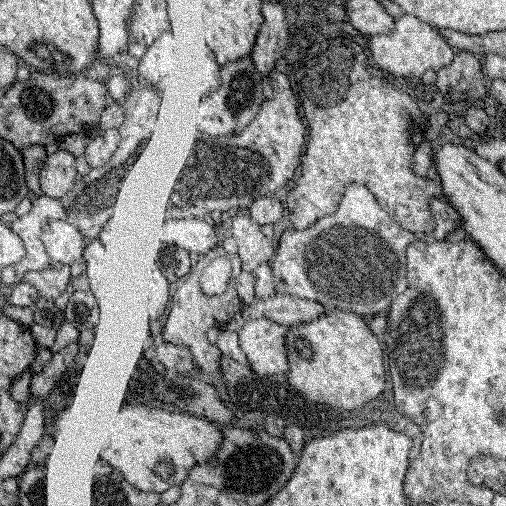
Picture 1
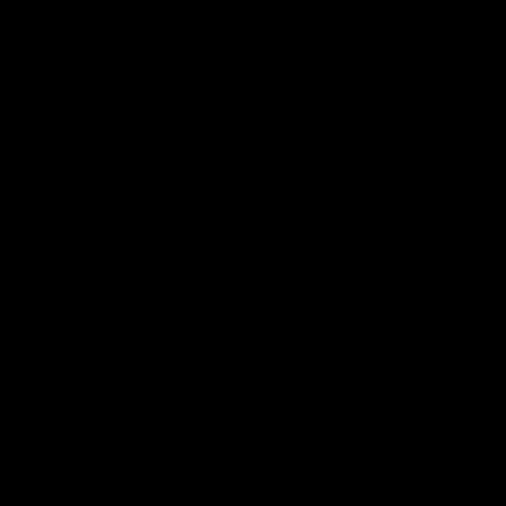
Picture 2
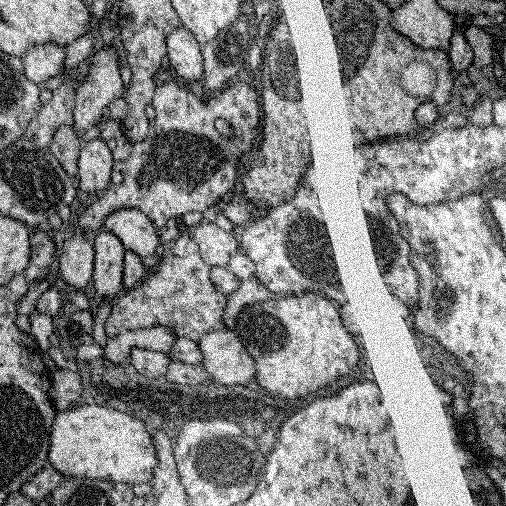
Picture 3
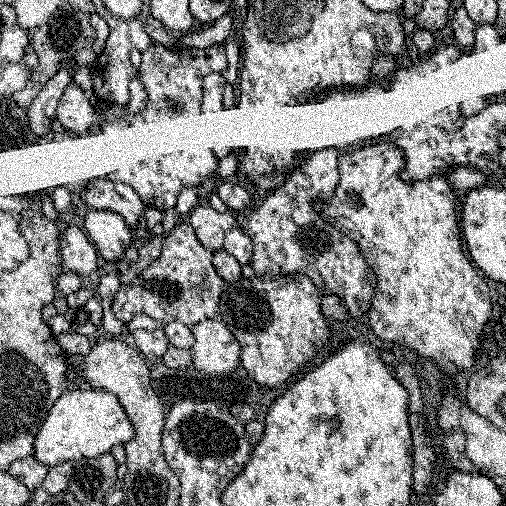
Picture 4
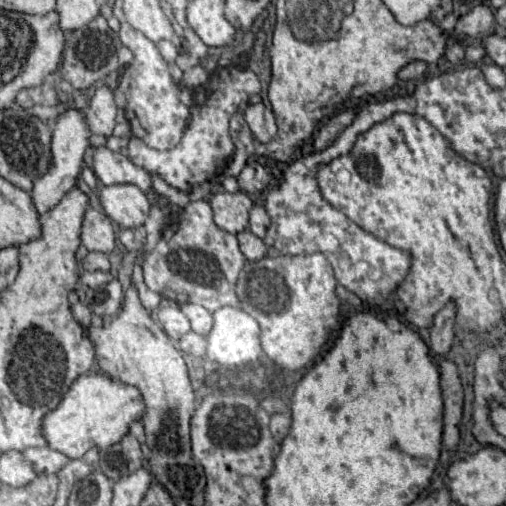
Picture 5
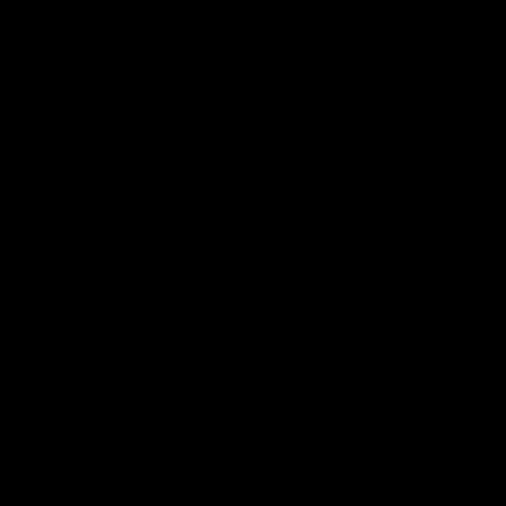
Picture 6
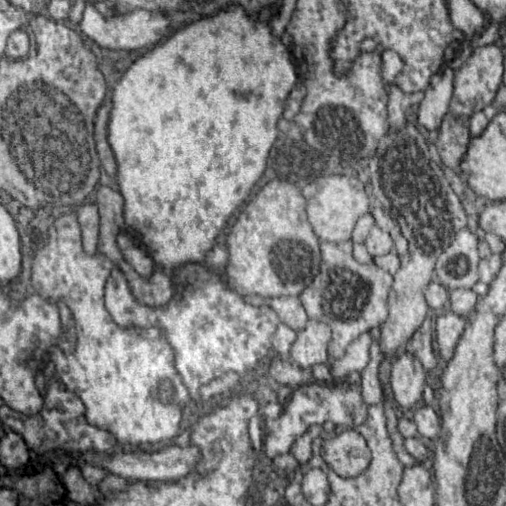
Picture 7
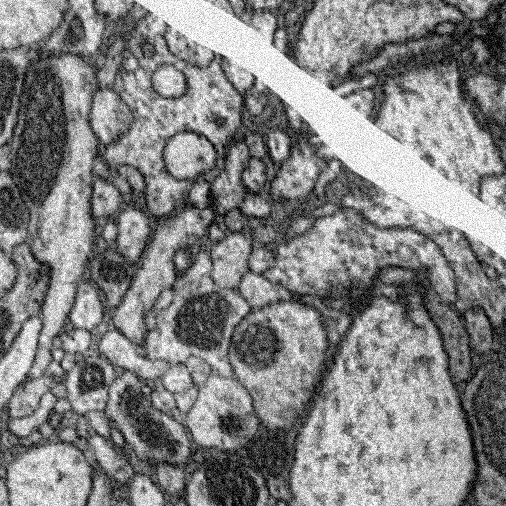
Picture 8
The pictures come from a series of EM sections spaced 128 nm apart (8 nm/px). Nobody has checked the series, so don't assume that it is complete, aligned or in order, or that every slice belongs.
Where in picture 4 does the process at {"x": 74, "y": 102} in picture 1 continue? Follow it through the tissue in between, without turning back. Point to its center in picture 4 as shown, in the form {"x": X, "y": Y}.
{"x": 16, "y": 76}

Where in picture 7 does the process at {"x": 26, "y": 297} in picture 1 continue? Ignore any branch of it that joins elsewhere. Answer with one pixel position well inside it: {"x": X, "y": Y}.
{"x": 436, "y": 296}

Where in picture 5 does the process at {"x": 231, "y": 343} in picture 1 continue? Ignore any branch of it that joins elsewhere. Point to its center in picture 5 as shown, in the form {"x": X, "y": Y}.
{"x": 202, "y": 322}

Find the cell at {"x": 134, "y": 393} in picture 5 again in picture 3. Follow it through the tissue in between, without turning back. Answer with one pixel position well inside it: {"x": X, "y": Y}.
{"x": 96, "y": 442}

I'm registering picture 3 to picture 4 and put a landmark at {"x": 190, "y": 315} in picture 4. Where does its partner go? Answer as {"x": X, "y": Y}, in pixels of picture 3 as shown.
{"x": 185, "y": 330}

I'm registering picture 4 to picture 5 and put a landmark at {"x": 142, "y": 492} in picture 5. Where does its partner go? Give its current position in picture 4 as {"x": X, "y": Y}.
{"x": 111, "y": 502}

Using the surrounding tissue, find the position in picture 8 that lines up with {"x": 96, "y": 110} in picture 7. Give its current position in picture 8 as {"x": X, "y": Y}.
{"x": 480, "y": 466}

